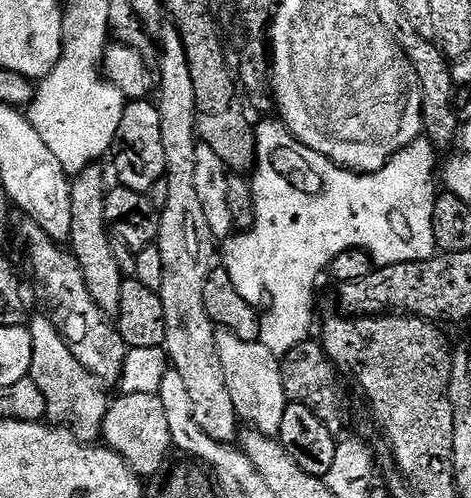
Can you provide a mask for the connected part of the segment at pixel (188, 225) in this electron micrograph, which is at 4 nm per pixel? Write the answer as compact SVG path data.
M174 24L160 27L158 35L160 65L158 67L158 105L162 120L162 149L166 151L166 172L162 191L164 190L164 211L159 211L159 231L154 244L162 252L162 264L166 267L166 280L162 280L159 290L162 308L166 308L166 340L163 349L166 351L171 369L182 376L190 395L190 412L194 412L194 421L198 428L206 432L212 440L235 443L240 437L242 423L236 414L234 400L230 400L230 388L226 388L226 372L222 372L222 360L218 360L216 347L217 327L210 320L204 303L204 289L210 272L214 269L212 262L212 245L214 239L210 232L210 224L206 221L206 211L198 196L198 188L194 185L194 152L198 145L196 136L196 105L194 104L194 80L190 77L190 64L186 61L186 48L182 48L182 36Z

